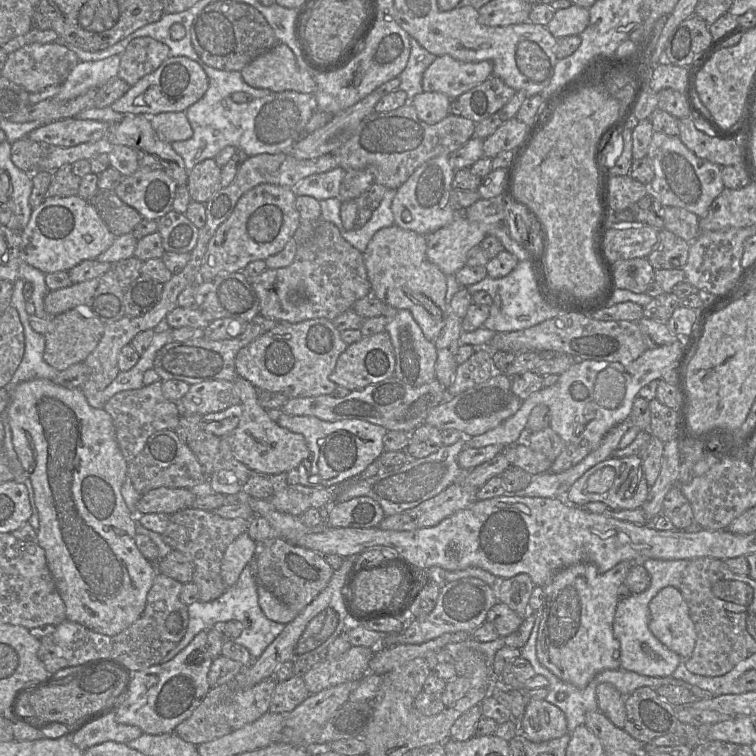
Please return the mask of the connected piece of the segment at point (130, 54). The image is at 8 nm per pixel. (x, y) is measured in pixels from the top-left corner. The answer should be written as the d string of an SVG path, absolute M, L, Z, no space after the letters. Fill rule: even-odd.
M151 37L135 38L120 55L118 77L133 86L170 56L167 45Z

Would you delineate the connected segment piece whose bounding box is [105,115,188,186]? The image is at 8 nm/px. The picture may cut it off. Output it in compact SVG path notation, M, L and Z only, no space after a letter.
M125 115L118 123L111 124L105 140L109 145L124 145L135 149L138 155L153 156L150 158L173 161L178 167L174 171L163 169L177 183L178 186L187 185L188 172L183 159L173 150L171 143L163 140L153 129L150 118L145 115Z

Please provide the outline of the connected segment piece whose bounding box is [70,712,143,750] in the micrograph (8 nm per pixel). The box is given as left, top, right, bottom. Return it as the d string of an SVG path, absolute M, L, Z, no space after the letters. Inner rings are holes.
M115 712L110 713L86 725L70 737L72 742L80 749L87 750L106 741L127 744L142 735L139 727L118 723L115 715Z

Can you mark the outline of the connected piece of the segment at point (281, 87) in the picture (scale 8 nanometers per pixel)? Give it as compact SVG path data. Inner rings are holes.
M283 43L252 60L240 74L253 88L304 94L314 94L316 91L316 73L307 67L301 68L292 50Z

